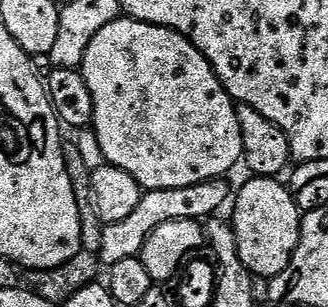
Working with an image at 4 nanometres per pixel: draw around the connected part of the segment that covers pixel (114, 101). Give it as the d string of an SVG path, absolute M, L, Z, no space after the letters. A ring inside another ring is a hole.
M130 18L114 20L109 22L109 26L104 26L103 29L97 30L97 34L93 34L93 42L89 42L89 50L85 50L81 71L89 86L89 94L93 94L93 110L95 111L93 131L97 134L97 142L101 142L104 161L125 170L125 174L133 174L133 178L139 183L140 188L156 192L157 190L173 190L194 184L204 184L206 180L218 180L226 177L228 175L226 172L235 163L238 165L242 161L241 126L237 122L235 113L237 105L231 95L223 89L222 82L211 69L211 63L179 32Z

